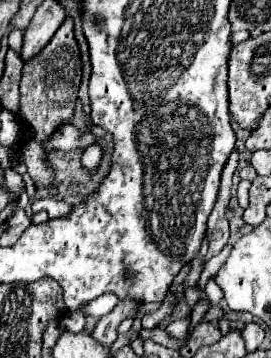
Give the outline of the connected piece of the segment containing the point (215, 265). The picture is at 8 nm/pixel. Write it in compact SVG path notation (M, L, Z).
M227 244L218 255L212 257L205 264L204 269L199 277L199 281L197 282L199 283L199 287L201 289L200 299L199 299L200 301L207 299L207 294L205 293L205 285L209 280L209 278L211 276L214 276L219 271L219 269L221 268L221 266L224 264L227 257L229 256L231 250L232 250L232 245Z

